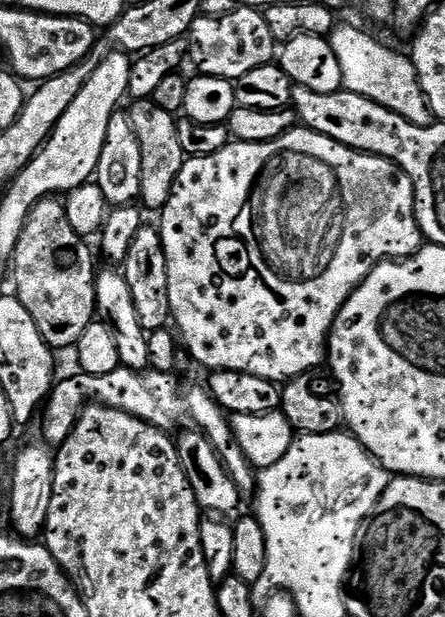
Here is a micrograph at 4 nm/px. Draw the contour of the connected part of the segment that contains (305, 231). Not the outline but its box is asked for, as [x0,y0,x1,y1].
[160,127,424,383]

